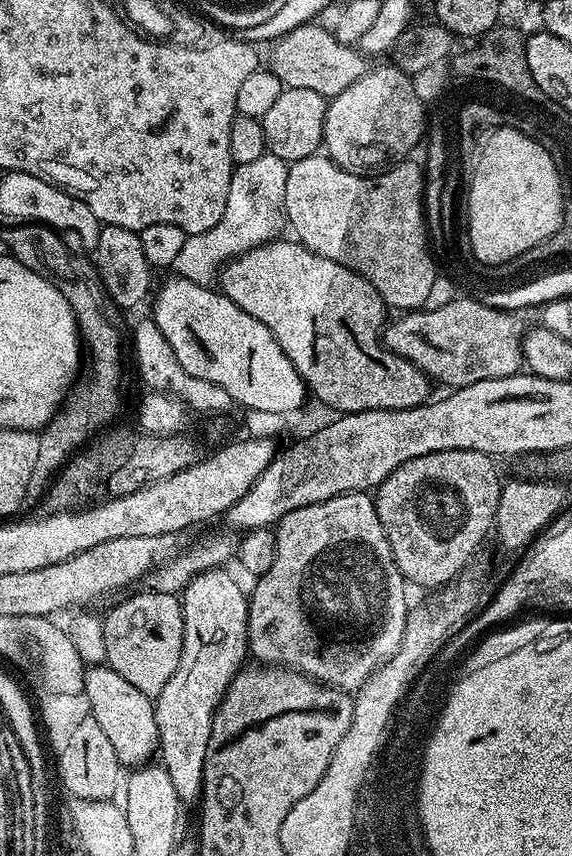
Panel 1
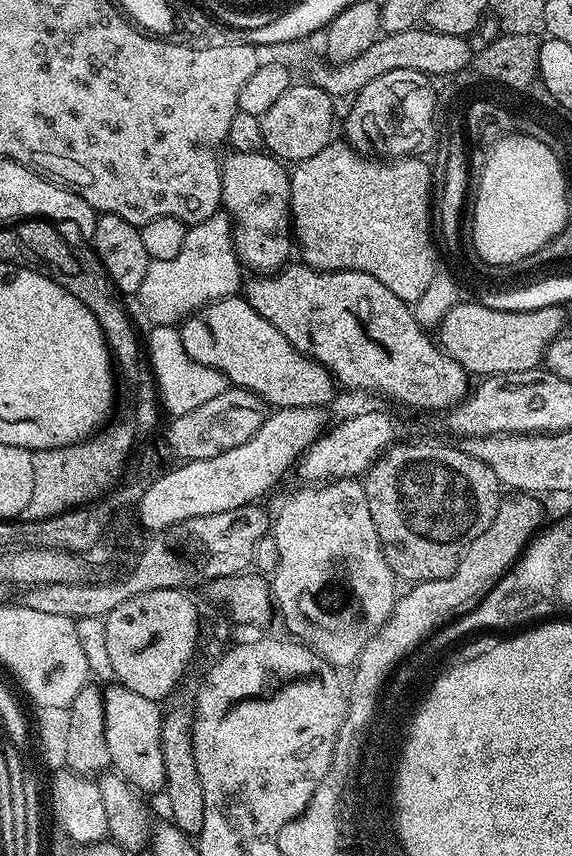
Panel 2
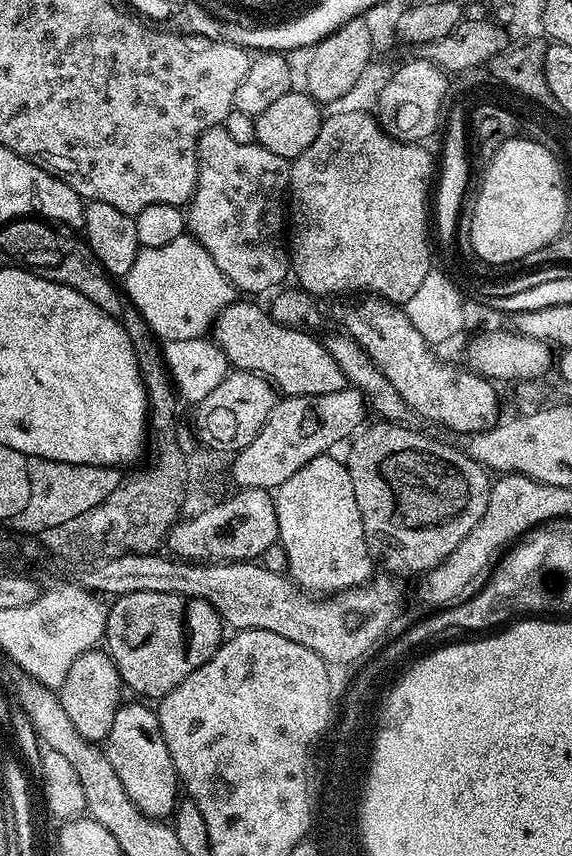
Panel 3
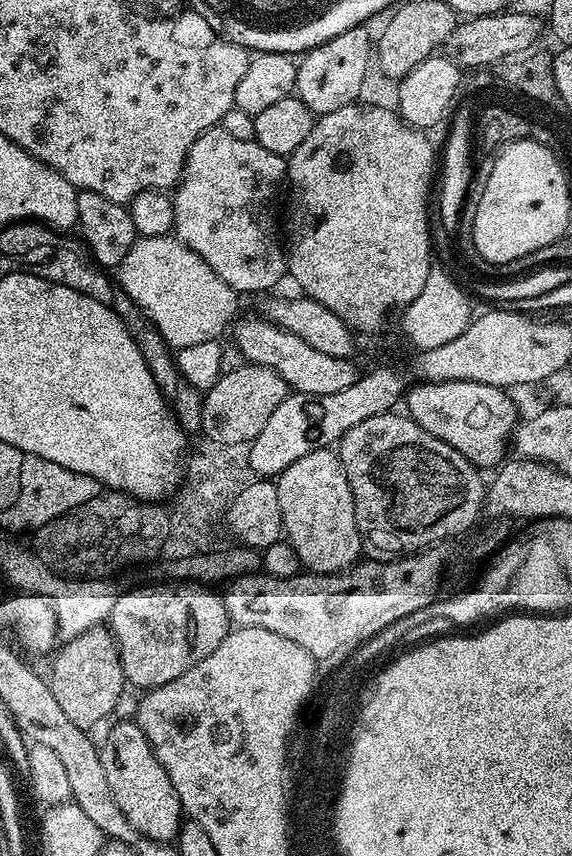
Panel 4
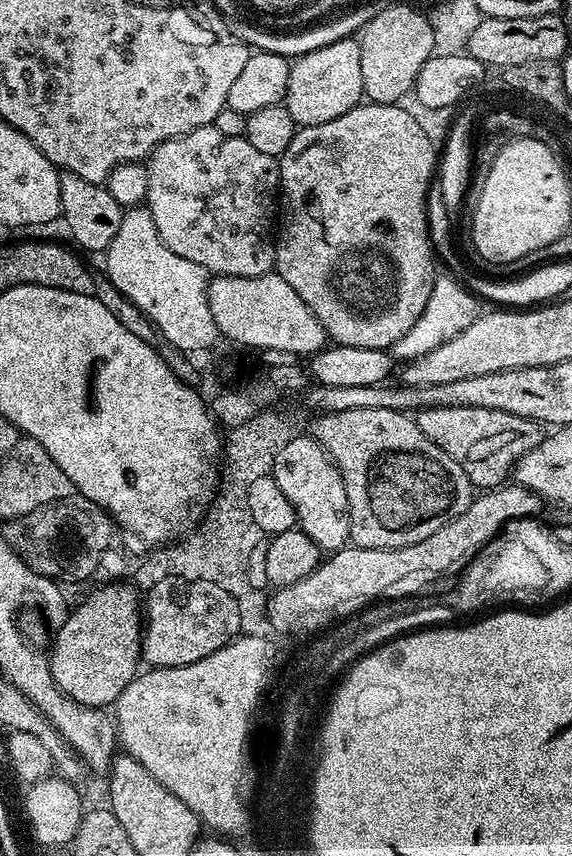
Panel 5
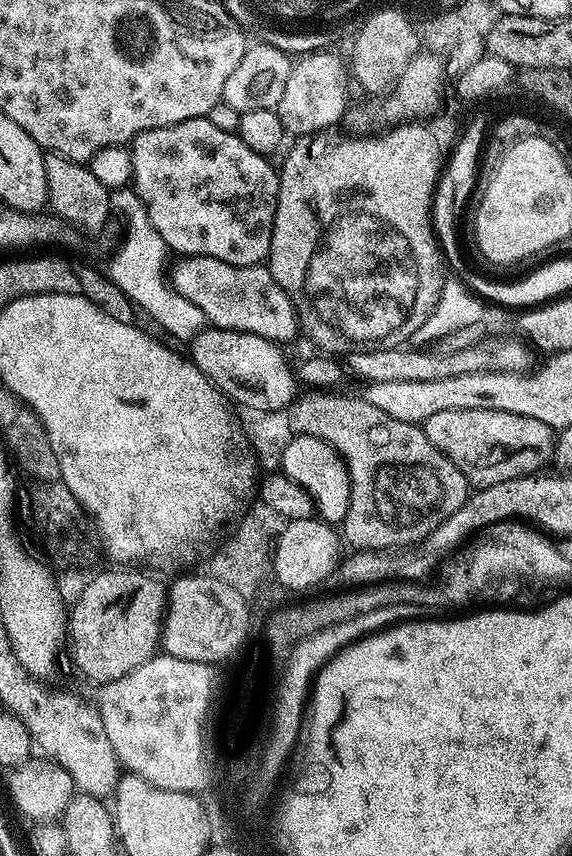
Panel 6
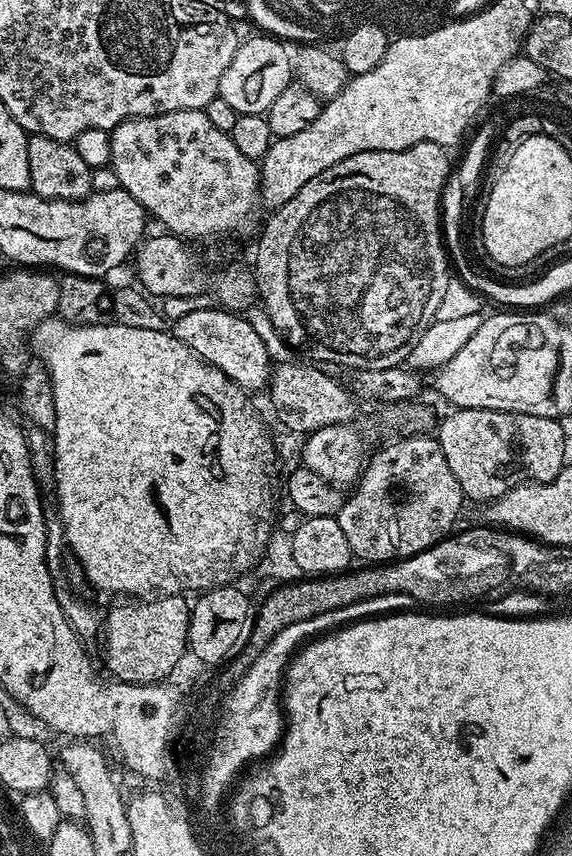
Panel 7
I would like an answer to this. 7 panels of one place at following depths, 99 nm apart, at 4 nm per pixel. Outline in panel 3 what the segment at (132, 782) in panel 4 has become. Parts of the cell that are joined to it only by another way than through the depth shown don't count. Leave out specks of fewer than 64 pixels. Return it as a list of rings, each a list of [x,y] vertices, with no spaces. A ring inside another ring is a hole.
[[[121,703],[114,714],[114,726],[110,726],[103,750],[108,755],[110,766],[114,766],[114,774],[118,774],[122,781],[126,794],[130,794],[130,802],[134,802],[142,814],[168,818],[176,811],[178,803],[176,764],[170,758],[170,750],[160,733],[159,715],[153,709],[151,712],[147,703],[136,703],[140,704]]]

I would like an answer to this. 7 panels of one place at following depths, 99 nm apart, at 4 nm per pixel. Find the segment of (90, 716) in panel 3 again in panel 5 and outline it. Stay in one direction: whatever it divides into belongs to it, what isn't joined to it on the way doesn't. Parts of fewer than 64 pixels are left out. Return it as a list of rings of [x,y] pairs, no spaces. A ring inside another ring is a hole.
[[[128,582],[101,583],[91,590],[93,592],[77,608],[75,605],[69,611],[66,622],[55,629],[56,641],[52,644],[52,652],[50,651],[50,663],[54,682],[70,699],[87,708],[107,709],[115,705],[122,690],[126,690],[126,686],[138,675],[142,664],[142,596]]]

